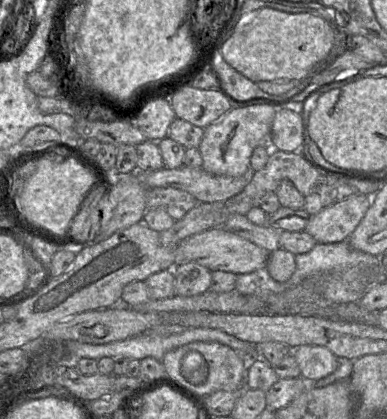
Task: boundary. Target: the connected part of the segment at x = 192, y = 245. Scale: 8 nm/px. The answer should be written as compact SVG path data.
M212 228L183 239L175 248L175 265L194 262L210 271L246 274L266 267L268 251L224 228Z

